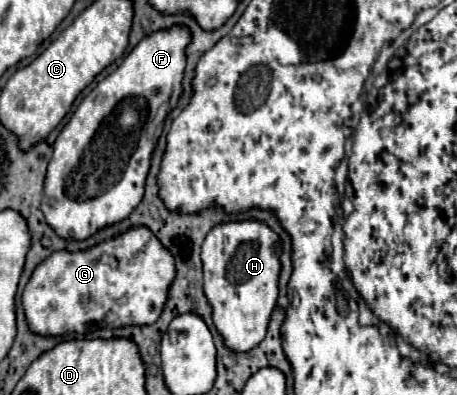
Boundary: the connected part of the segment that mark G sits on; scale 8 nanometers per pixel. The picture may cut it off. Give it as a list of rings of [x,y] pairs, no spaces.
[[[131,225],[127,231],[107,239],[107,241],[101,241],[85,251],[55,251],[51,253],[45,261],[41,261],[37,265],[37,269],[33,271],[29,283],[25,285],[23,289],[23,295],[21,295],[21,301],[23,301],[23,307],[25,307],[25,313],[27,313],[27,321],[29,321],[29,329],[37,335],[63,335],[63,333],[85,333],[89,331],[89,327],[95,327],[97,323],[105,323],[105,327],[123,327],[123,325],[149,325],[149,323],[155,323],[167,303],[167,297],[169,297],[169,287],[175,279],[175,263],[173,263],[173,255],[171,251],[153,235],[153,231],[147,227],[147,225]]]

